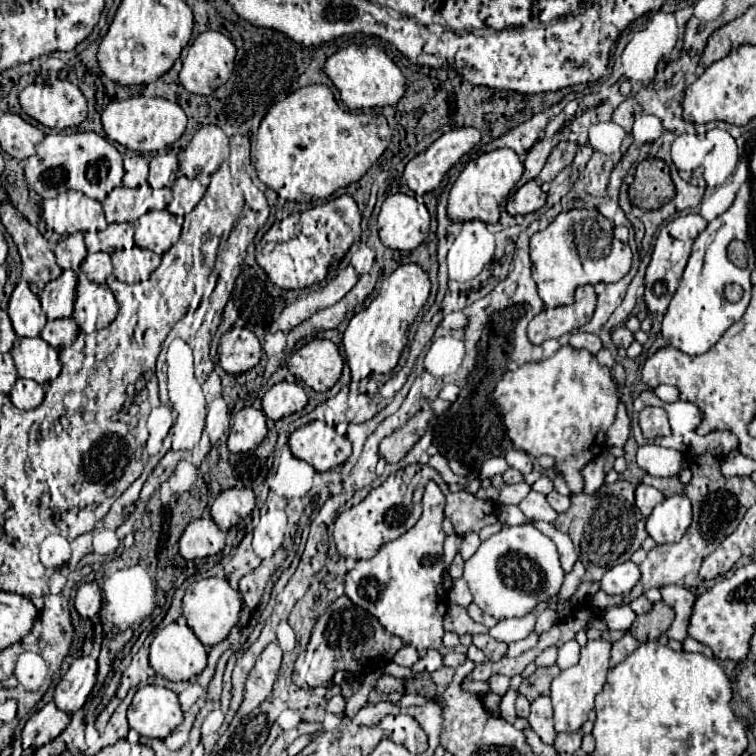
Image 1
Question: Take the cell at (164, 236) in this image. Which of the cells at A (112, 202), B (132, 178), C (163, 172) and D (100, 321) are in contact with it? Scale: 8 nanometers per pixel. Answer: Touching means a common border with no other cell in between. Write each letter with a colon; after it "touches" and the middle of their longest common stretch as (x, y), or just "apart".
A: touches (146, 211)
B: apart
C: apart
D: apart

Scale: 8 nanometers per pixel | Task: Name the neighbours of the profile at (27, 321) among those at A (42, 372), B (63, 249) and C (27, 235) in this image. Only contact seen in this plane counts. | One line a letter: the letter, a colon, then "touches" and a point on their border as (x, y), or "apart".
A: touches (28, 336)
B: apart
C: touches (29, 285)

